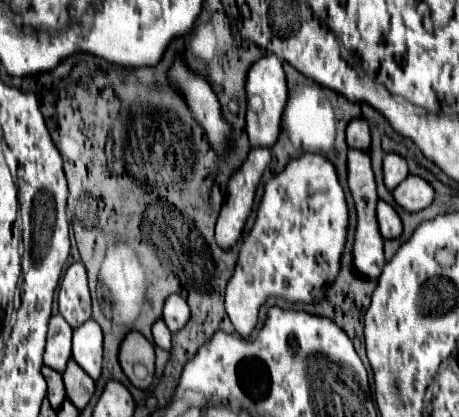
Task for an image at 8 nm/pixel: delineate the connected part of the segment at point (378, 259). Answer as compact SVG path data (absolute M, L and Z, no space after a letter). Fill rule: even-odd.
M348 151L348 189L352 193L352 201L356 207L356 231L354 231L354 245L352 245L352 259L354 269L366 279L378 279L380 271L384 269L384 239L380 239L376 231L376 183L374 173L370 167L368 153L362 151Z

